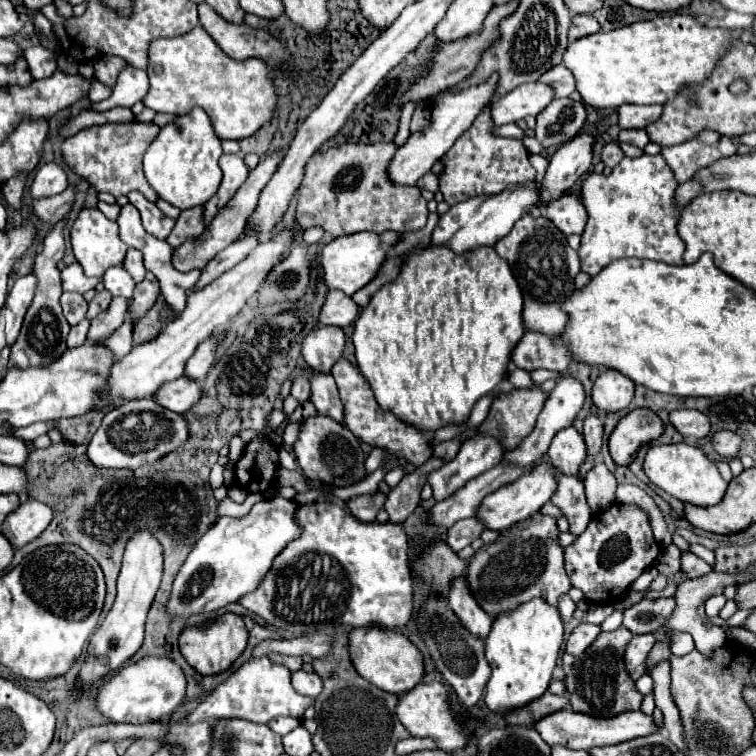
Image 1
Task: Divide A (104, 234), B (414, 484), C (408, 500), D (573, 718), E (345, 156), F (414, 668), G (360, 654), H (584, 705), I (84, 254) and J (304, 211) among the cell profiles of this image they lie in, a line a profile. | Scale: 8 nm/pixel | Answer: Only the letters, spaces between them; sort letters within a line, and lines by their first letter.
A I
B C
D
E J
F G
H

